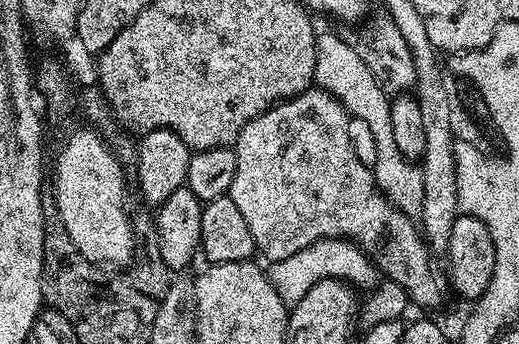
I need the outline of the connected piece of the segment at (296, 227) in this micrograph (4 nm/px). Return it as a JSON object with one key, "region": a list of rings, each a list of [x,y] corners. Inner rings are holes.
{"region":[[[320,89],[307,90],[294,99],[269,107],[259,117],[247,121],[239,133],[235,144],[235,181],[231,181],[228,197],[235,201],[243,221],[247,221],[247,229],[251,229],[257,251],[265,254],[269,263],[283,261],[321,239],[347,239],[366,245],[377,235],[373,227],[381,227],[385,223],[385,231],[389,234],[385,239],[385,255],[377,259],[378,269],[385,274],[382,276],[390,283],[398,283],[408,293],[410,304],[437,307],[441,303],[441,283],[429,260],[430,248],[418,224],[392,206],[378,189],[370,164],[364,163],[353,148],[349,123],[351,116],[345,106],[335,96]]]}

